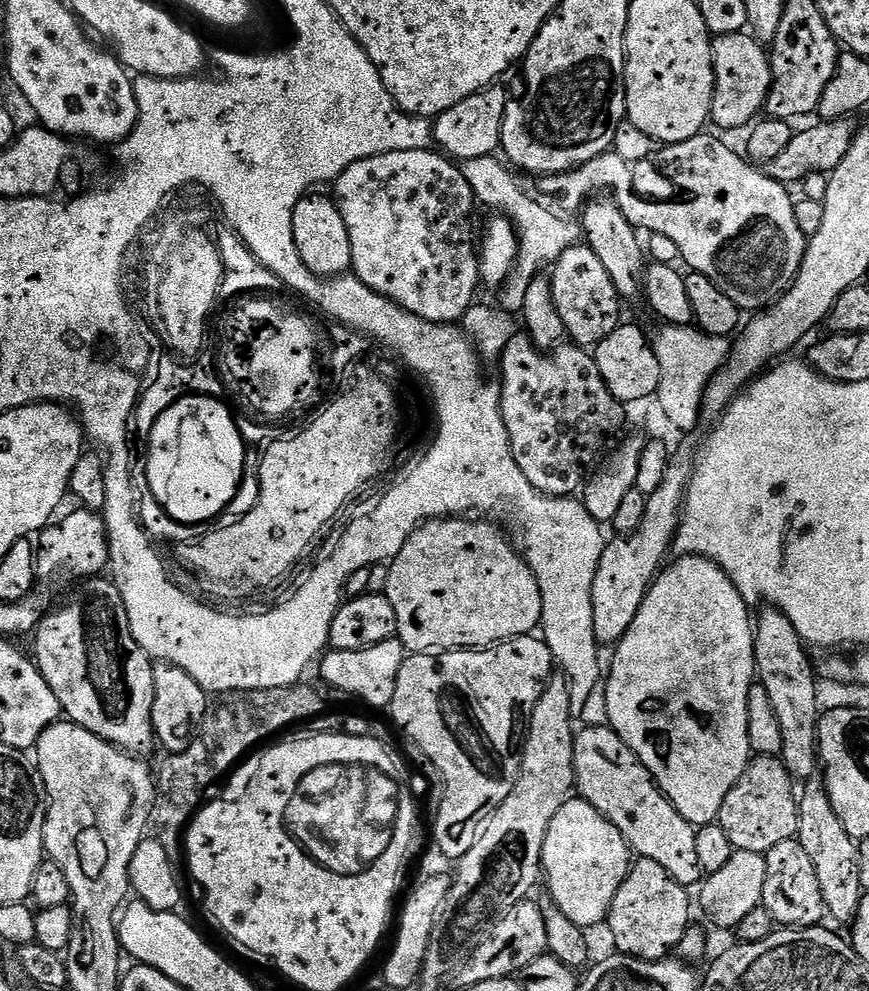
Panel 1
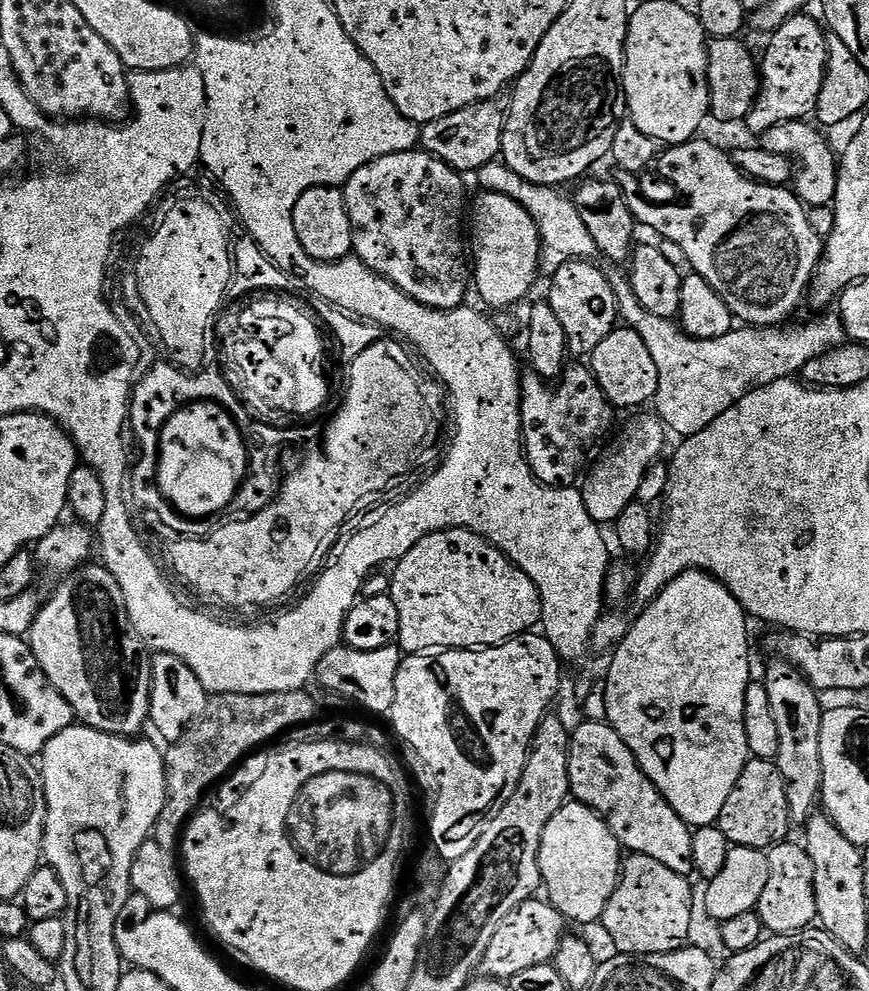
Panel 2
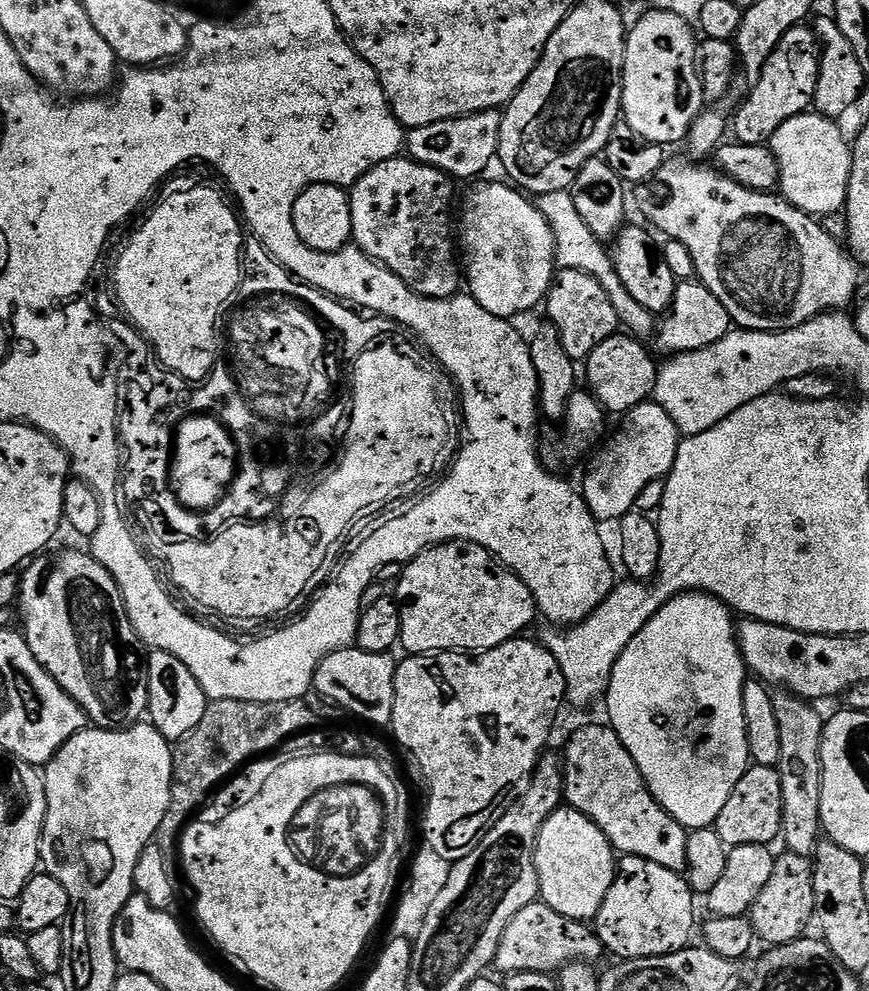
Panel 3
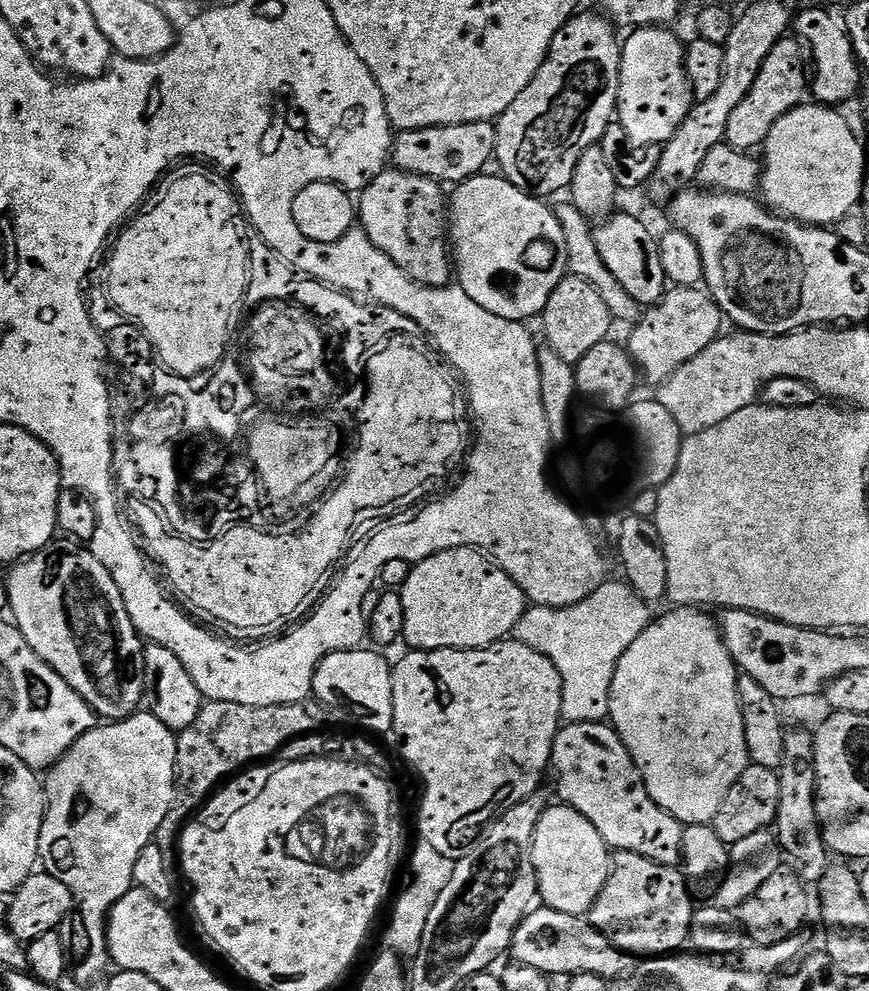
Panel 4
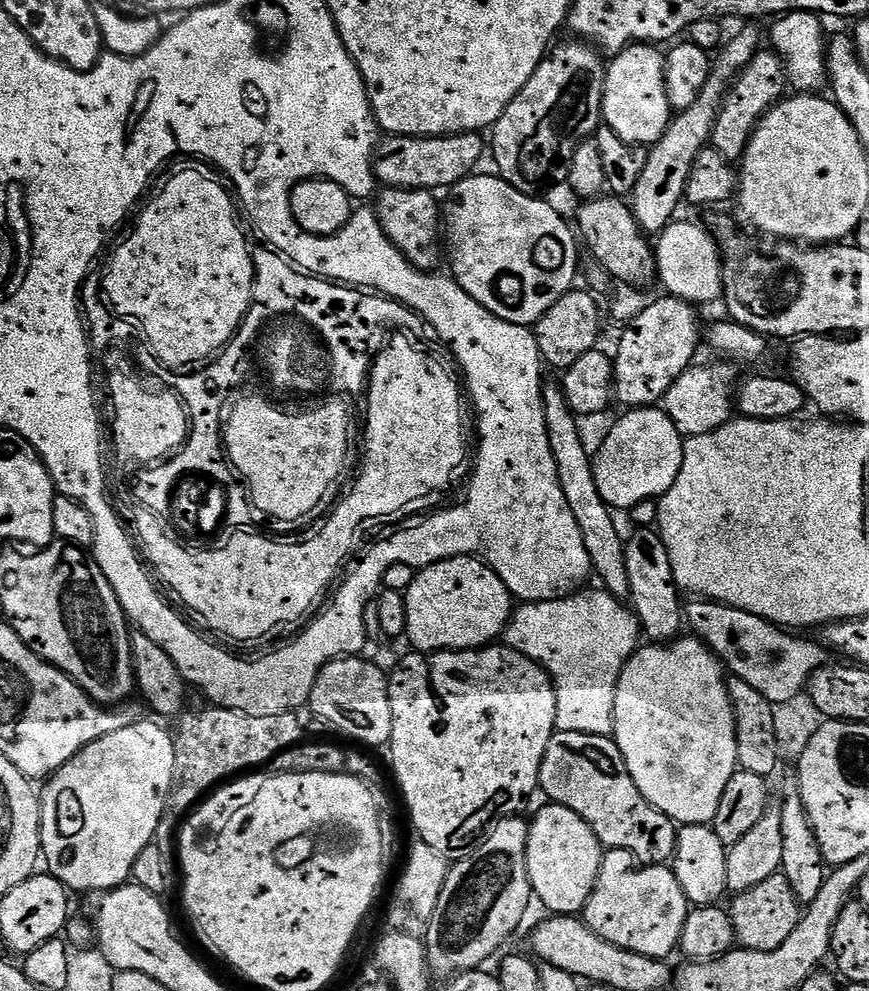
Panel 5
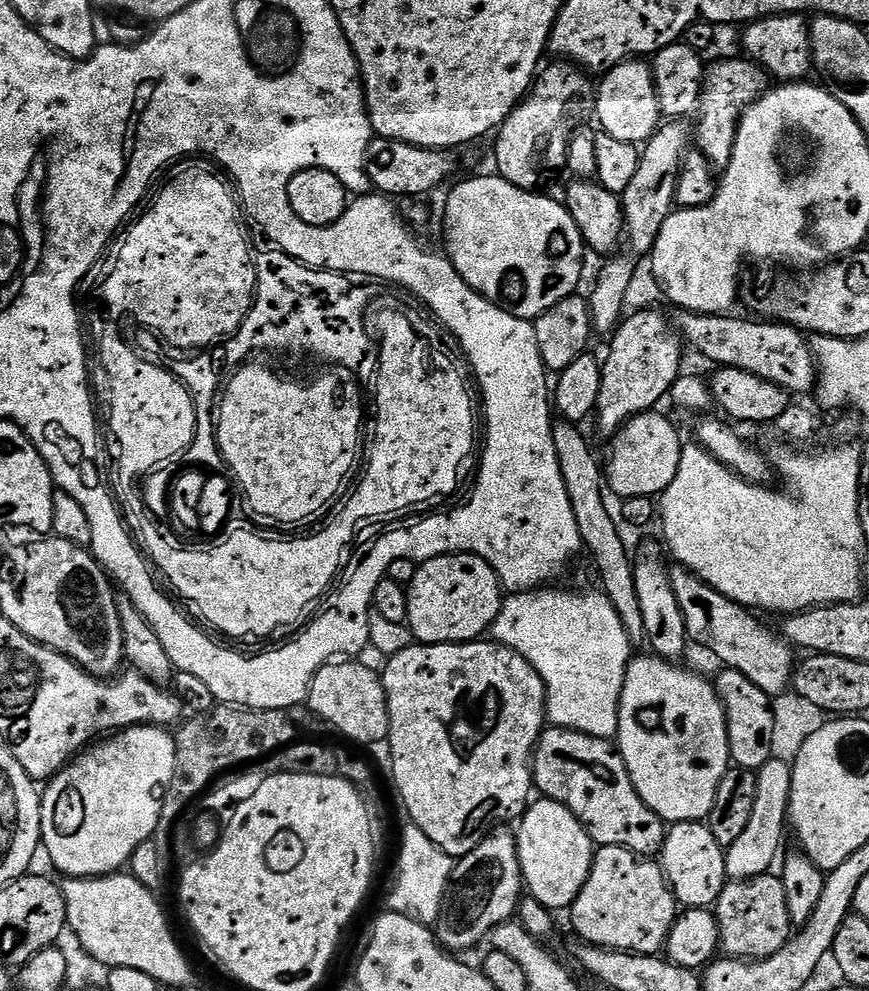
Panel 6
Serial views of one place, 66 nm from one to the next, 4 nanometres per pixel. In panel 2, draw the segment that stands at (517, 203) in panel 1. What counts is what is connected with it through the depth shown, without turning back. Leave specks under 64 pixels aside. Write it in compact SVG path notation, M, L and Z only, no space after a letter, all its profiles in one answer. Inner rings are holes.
M503 159L491 160L482 166L478 173L480 188L485 192L497 192L514 198L534 218L540 231L542 256L545 261L556 260L557 265L565 264L571 260L591 261L597 255L594 238L590 238L590 230L586 230L586 222L582 222L582 214L578 214L578 206L571 195L563 196L561 189L556 186L545 186L526 182L522 174L514 174Z

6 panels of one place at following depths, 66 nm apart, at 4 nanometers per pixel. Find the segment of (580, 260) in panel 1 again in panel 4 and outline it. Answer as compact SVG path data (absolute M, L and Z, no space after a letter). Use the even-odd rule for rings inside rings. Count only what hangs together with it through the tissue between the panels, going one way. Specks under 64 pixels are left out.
M569 274L562 282L558 282L558 290L550 294L550 302L546 302L542 313L544 320L543 343L562 358L562 362L575 366L594 346L605 343L612 332L614 317L610 306L602 302L602 294L598 294L596 285L586 282L583 275Z

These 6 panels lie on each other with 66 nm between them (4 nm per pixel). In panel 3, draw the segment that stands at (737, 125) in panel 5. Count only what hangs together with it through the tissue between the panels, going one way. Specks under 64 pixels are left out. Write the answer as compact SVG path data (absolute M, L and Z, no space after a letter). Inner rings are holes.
M808 26L791 28L782 38L782 42L778 42L774 54L770 54L766 66L762 66L758 82L751 85L749 92L752 93L741 104L738 104L734 115L731 117L730 132L731 135L736 135L733 136L735 143L768 144L771 141L772 135L778 130L778 126L782 126L782 122L790 122L790 118L794 118L795 116L803 116L805 112L813 107L819 73L820 42L816 38L815 31Z

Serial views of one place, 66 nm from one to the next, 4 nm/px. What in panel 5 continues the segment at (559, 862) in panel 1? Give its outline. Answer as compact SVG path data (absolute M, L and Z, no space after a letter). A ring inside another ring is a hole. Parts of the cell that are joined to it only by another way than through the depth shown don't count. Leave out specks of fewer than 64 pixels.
M551 802L545 803L545 808L537 814L536 817L531 817L530 823L528 825L528 849L526 850L526 862L528 863L528 873L530 874L530 882L532 883L532 891L534 893L535 899L540 900L549 909L549 913L558 916L575 916L577 914L583 913L586 902L590 898L590 894L594 890L594 882L598 878L598 870L600 869L600 863L604 857L605 849L600 843L600 839L594 834L594 830L588 825L586 821L582 818L578 818L578 814L574 814L574 810L570 810L566 806L561 804L554 804Z

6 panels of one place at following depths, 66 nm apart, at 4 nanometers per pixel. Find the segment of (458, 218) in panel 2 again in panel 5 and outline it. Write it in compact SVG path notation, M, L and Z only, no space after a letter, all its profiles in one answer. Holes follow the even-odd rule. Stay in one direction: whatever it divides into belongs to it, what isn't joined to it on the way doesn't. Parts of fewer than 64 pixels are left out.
M385 187L379 193L380 201L374 204L374 211L380 218L380 224L384 233L398 246L398 250L404 257L421 270L432 270L436 263L442 260L442 208L431 191L427 188L389 188Z

